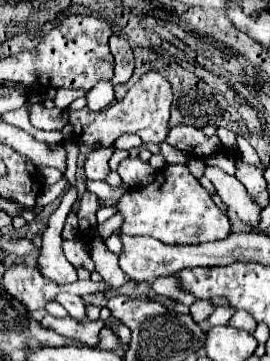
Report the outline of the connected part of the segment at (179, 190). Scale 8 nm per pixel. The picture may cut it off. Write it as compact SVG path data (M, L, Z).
M165 165L149 185L125 193L115 203L115 209L123 217L123 225L119 229L123 235L149 235L173 245L217 241L225 239L231 231L227 215L213 203L211 195L191 175L187 165Z

